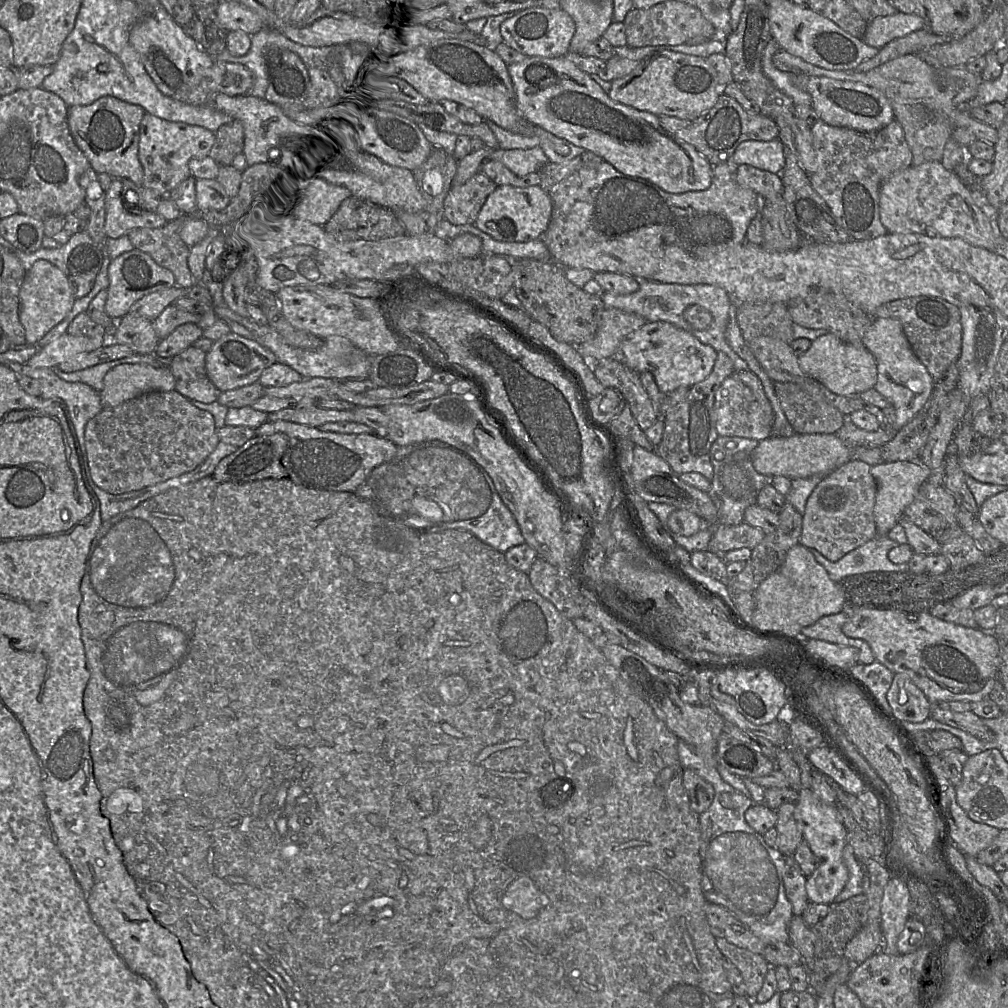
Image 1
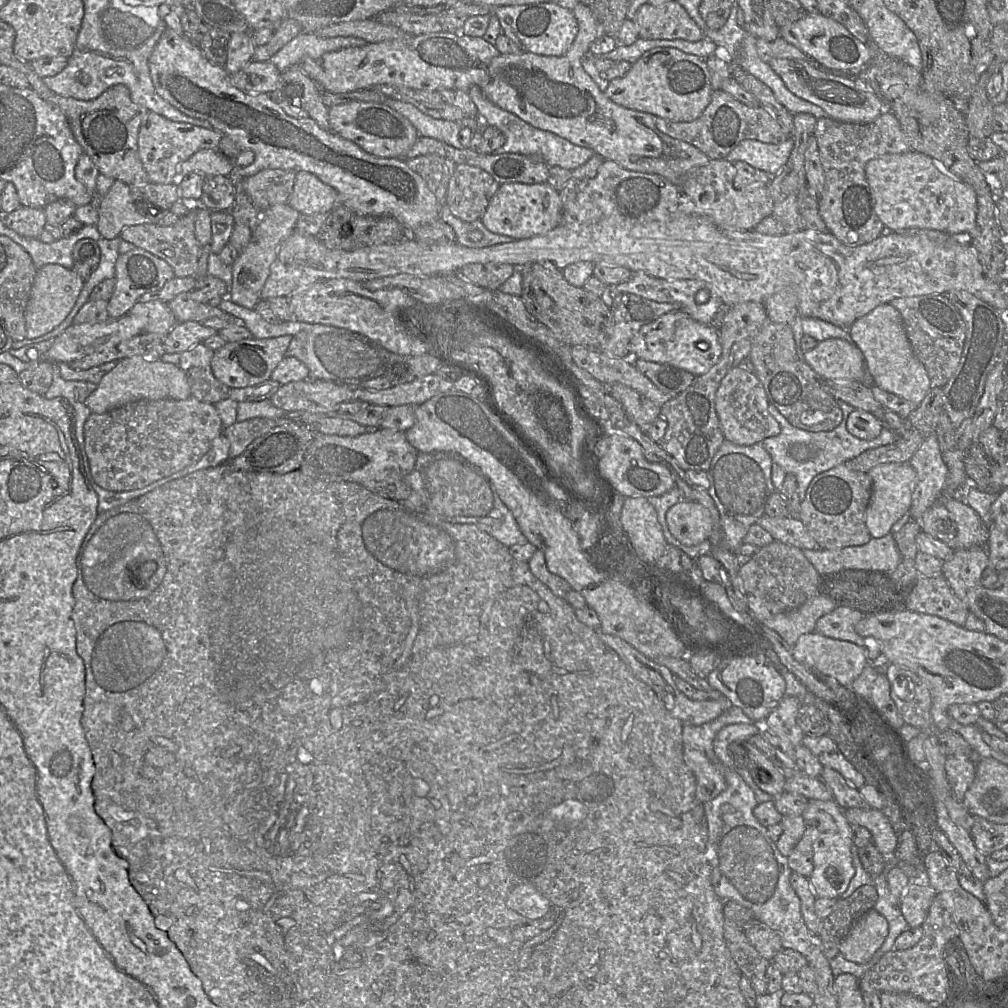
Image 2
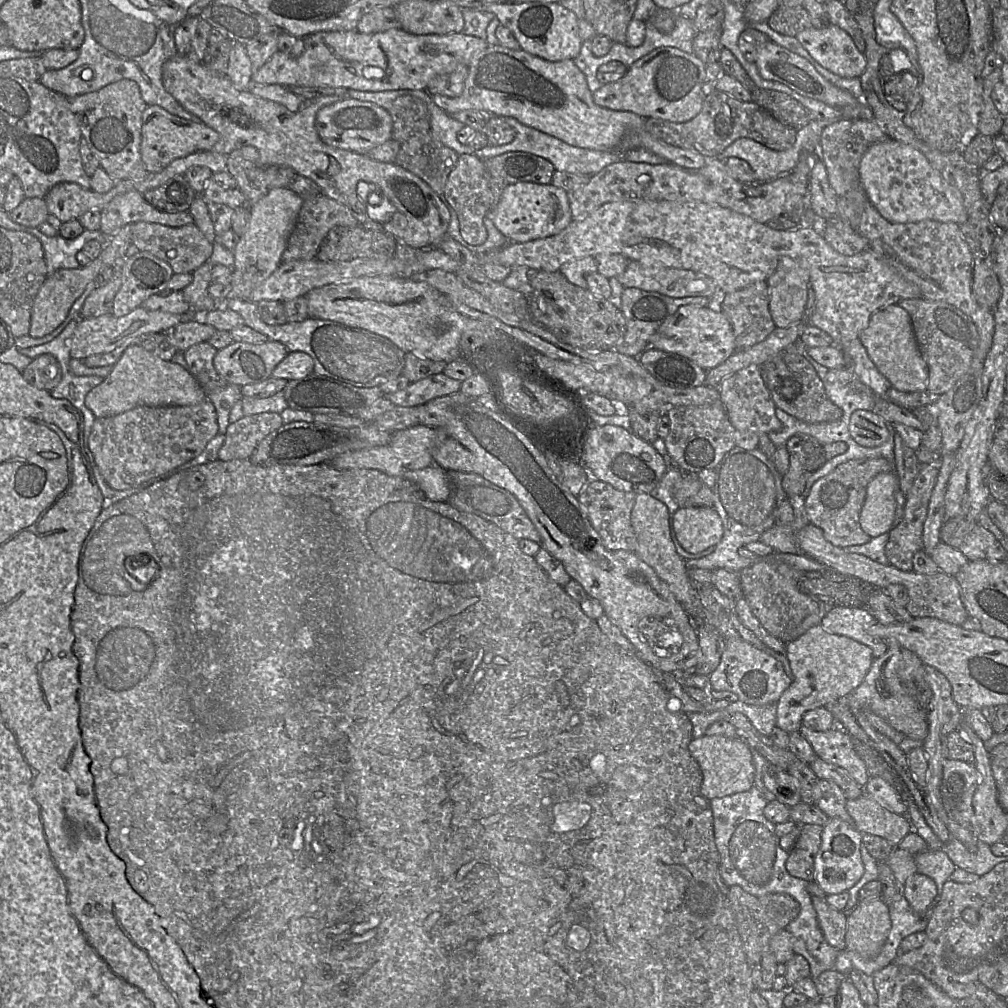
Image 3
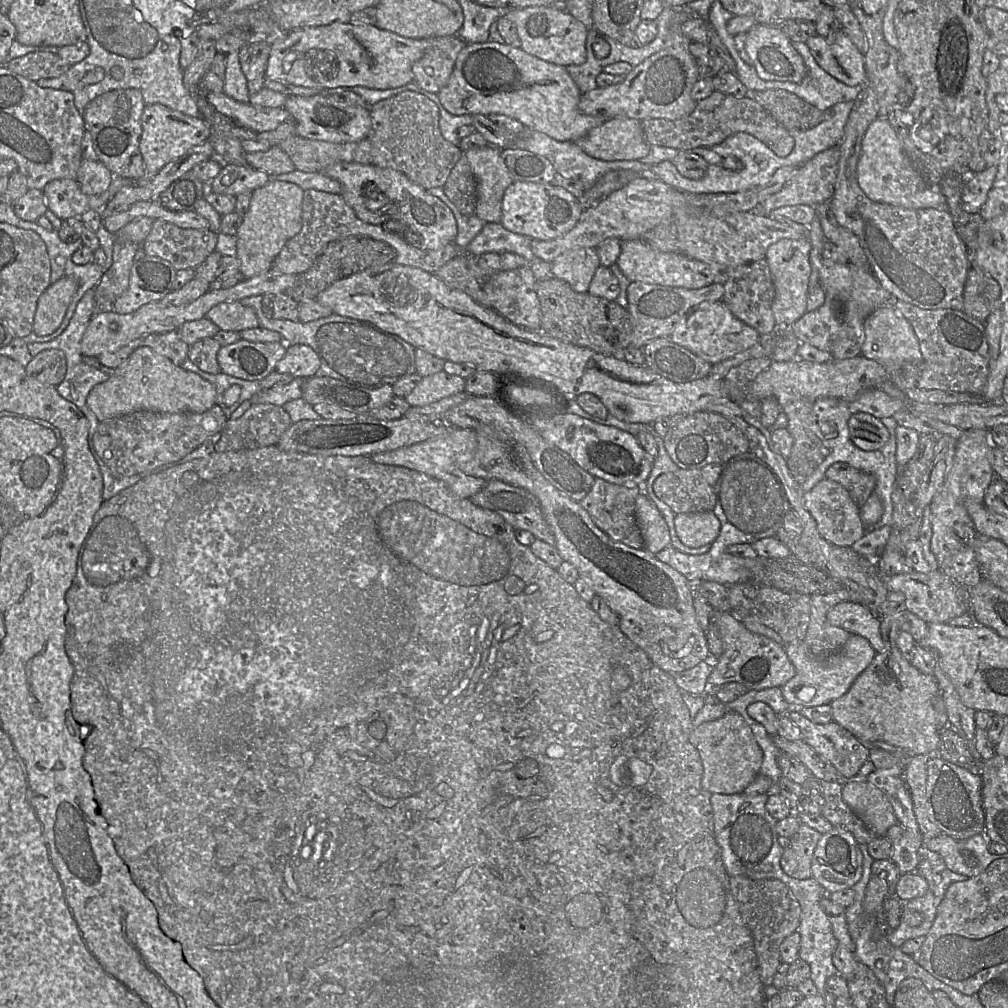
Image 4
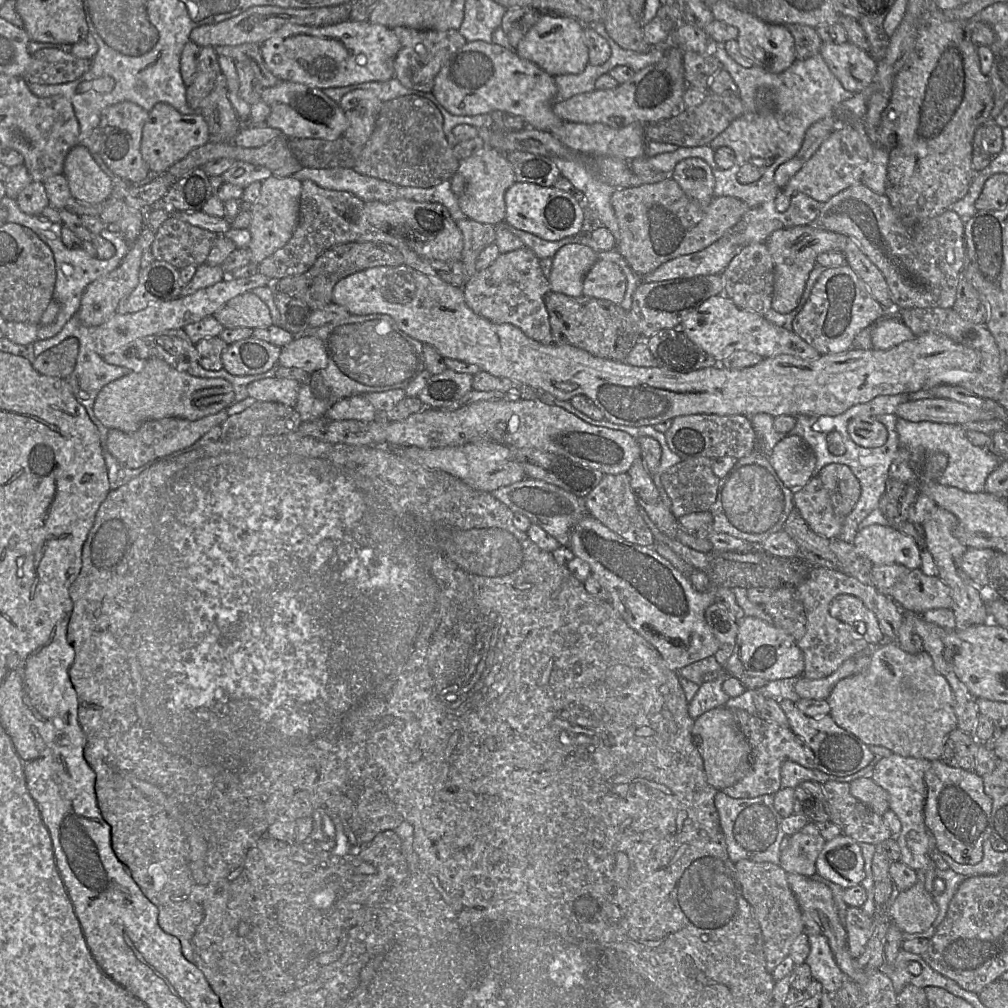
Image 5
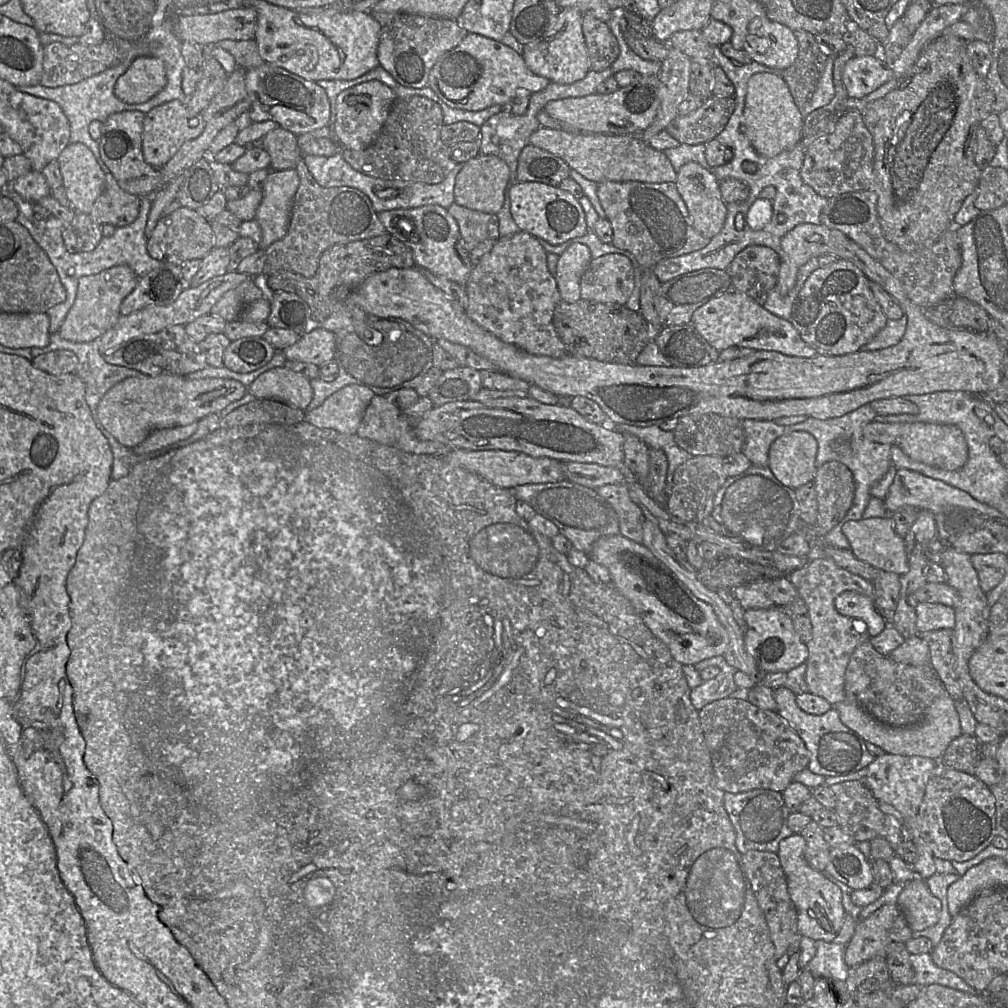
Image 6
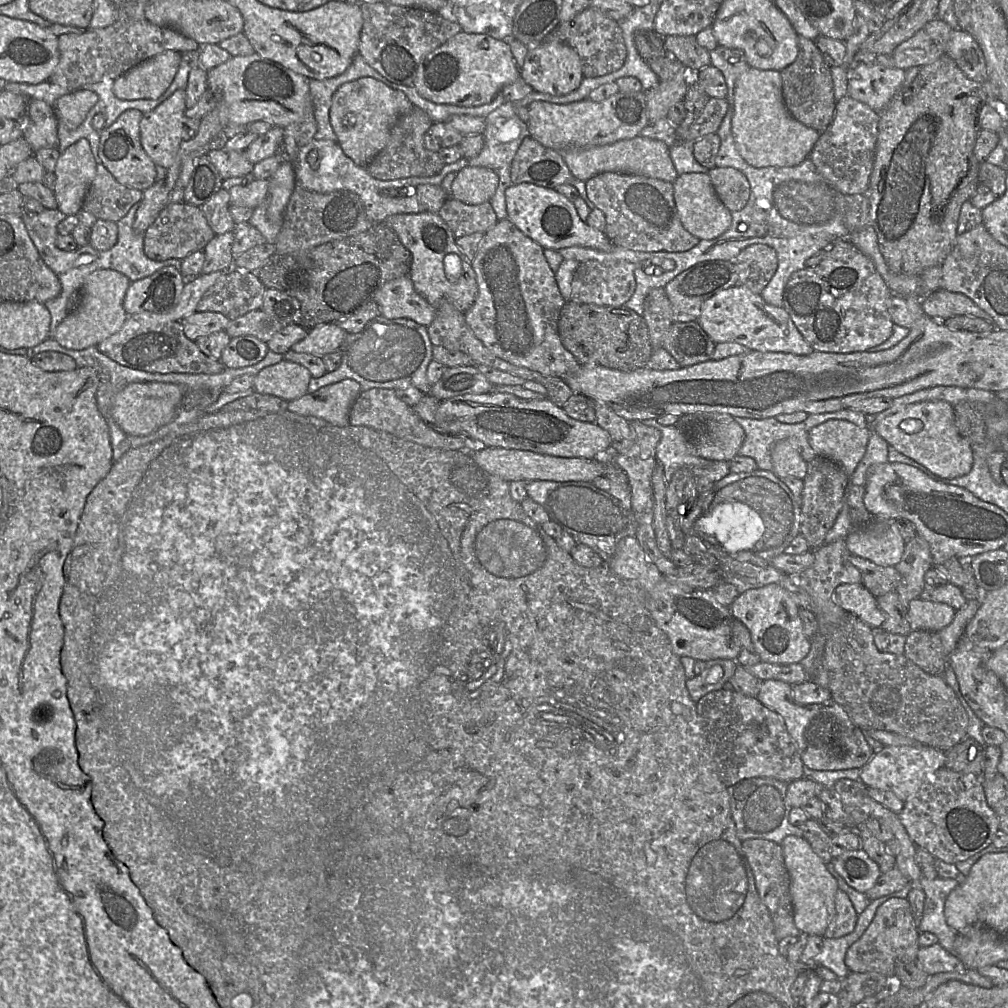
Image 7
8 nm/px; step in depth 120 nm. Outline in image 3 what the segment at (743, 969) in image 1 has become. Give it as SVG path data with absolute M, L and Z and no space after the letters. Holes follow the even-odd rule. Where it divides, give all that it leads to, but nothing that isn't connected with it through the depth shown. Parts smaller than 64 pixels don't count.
M737 885L729 887L728 898L732 905L747 961L751 968L753 984L757 990L770 990L778 963L769 951L769 941L798 916L799 904L793 897L785 893L754 896Z

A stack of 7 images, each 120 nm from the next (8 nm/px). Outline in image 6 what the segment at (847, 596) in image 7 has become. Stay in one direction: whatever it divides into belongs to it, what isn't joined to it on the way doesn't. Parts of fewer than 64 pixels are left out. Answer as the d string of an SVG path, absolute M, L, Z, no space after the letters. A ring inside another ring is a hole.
M843 591L835 598L834 605L840 614L862 620L870 637L878 635L887 626L873 599L856 591Z

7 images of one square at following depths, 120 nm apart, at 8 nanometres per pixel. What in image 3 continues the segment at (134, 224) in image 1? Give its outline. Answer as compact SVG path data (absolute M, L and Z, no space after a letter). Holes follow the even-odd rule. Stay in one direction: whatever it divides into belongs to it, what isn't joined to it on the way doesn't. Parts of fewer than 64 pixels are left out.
M129 191L115 196L101 211L100 232L111 237L127 224L152 222L180 227L194 223L190 212L166 212L149 204L141 193Z

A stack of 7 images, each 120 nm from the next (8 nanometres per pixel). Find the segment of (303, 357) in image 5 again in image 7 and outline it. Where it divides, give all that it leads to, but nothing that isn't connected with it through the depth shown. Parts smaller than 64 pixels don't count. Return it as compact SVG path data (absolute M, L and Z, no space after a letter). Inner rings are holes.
M322 324L309 330L308 335L295 343L291 350L324 357L341 348L348 333L337 324Z

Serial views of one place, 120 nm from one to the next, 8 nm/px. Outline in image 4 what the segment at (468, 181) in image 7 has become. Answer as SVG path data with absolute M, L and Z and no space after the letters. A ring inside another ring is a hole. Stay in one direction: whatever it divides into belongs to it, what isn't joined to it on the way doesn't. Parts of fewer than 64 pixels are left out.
M487 145L464 153L477 182L474 215L485 223L499 223L505 190L514 181L501 156L501 150Z

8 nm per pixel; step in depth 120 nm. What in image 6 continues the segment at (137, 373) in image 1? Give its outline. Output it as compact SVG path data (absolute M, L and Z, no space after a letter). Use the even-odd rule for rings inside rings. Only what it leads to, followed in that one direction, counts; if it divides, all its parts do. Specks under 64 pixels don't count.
M160 374L126 378L114 385L100 400L98 417L103 426L124 446L132 448L142 443L154 430L172 428L198 422L210 413L219 413L228 404L239 400L248 387L230 378L189 379L185 375Z

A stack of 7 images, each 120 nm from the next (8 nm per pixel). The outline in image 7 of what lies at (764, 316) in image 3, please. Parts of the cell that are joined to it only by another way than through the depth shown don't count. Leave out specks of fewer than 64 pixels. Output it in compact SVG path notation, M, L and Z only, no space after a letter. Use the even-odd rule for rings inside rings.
M753 244L744 248L733 261L738 284L760 294L774 276L778 267L776 251L766 244Z

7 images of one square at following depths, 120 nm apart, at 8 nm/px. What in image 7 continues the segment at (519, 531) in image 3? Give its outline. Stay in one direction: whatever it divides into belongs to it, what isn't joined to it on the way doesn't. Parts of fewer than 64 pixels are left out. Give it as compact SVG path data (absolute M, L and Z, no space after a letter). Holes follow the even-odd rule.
M531 481L526 483L528 497L540 504L551 521L569 533L577 544L584 544L609 562L618 542L625 537L635 536L638 523L632 510L624 509L607 492L592 482Z

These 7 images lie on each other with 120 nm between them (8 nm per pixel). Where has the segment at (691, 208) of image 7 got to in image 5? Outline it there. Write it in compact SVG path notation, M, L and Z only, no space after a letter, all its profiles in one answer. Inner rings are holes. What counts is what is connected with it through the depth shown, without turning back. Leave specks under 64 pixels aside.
M691 157L678 162L672 178L701 206L708 206L715 197L715 178L712 168L701 158Z

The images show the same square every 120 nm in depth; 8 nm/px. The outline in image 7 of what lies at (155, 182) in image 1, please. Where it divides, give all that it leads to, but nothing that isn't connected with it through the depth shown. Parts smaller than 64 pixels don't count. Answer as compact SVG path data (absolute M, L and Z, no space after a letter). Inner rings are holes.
M179 89L155 109L143 113L140 121L140 142L156 166L166 169L174 163L182 142L193 138L200 127L201 120L186 117L186 91Z

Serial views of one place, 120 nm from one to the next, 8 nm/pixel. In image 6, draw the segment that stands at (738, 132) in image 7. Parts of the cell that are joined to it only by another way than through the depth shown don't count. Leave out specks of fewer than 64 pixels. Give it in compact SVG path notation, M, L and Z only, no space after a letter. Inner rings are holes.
M759 72L750 77L741 132L758 154L770 158L792 149L802 139L804 120L781 74Z

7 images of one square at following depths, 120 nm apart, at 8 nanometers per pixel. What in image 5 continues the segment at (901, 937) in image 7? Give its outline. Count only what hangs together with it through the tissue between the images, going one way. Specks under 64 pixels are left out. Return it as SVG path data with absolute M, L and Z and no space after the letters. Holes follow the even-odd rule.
M848 907L844 926L847 932L847 947L852 958L857 959L865 950L874 930L874 918L861 907Z

